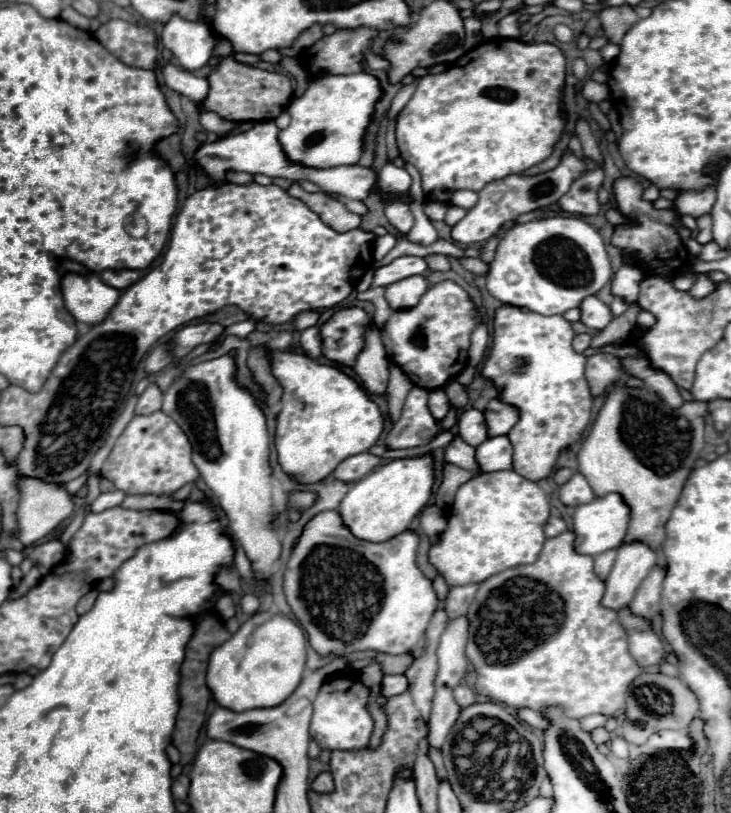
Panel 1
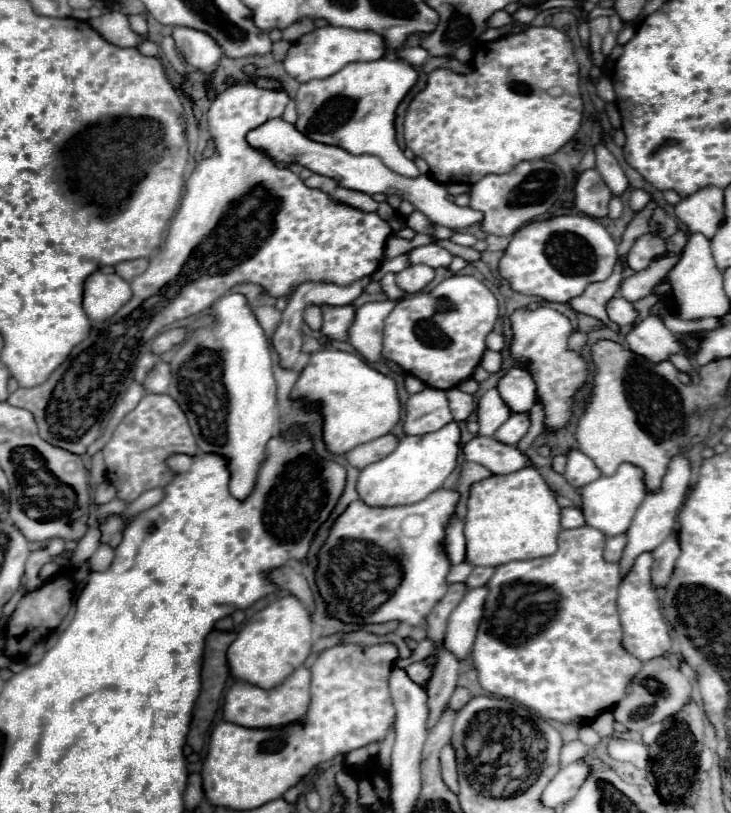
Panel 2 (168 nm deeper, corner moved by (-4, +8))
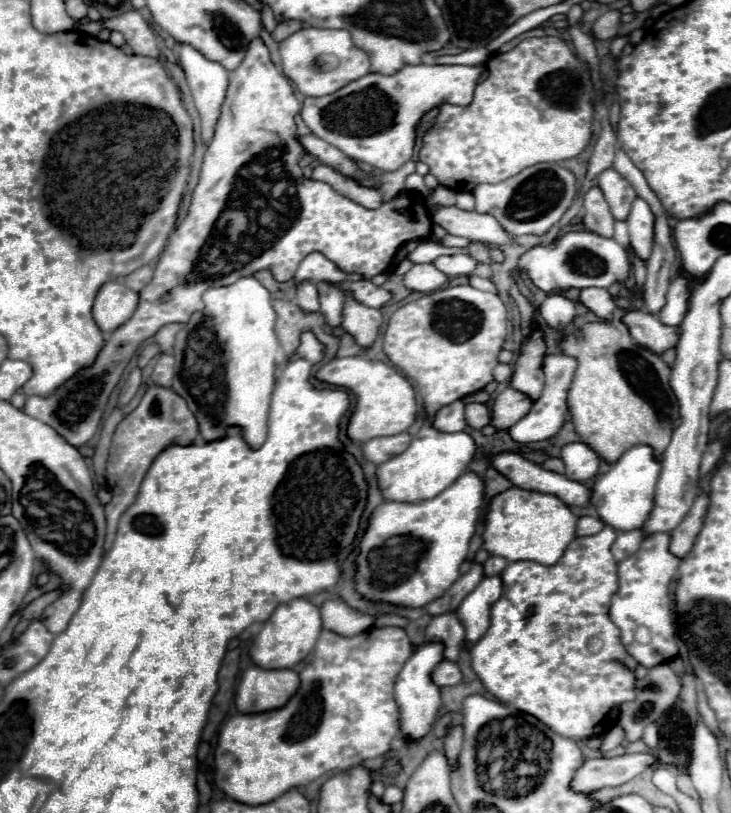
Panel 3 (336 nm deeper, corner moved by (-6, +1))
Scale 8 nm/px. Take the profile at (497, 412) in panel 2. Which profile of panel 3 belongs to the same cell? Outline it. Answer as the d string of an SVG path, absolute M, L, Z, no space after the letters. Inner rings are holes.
M516 388L502 390L492 406L492 426L496 426L498 430L508 430L528 414L532 404L534 402Z

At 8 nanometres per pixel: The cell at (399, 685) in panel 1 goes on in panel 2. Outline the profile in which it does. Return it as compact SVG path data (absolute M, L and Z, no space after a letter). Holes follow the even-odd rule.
M410 663L408 667L406 667L406 673L408 673L408 677L414 681L414 683L418 683L418 685L424 685L428 679L430 679L430 675L432 675L432 667L430 665L422 665L422 663Z

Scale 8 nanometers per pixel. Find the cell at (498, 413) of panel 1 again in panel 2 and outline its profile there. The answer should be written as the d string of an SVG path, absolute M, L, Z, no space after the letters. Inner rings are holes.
M512 367L500 379L496 389L502 401L508 405L510 413L530 413L536 399L536 385L524 367Z

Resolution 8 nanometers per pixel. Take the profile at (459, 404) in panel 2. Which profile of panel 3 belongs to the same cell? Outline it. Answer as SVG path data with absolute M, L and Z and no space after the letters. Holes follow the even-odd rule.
M466 404L466 422L472 428L484 428L492 420L490 408L486 404Z

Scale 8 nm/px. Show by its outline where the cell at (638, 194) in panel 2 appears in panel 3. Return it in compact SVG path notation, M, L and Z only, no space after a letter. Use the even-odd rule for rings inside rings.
M636 198L632 202L632 210L630 210L630 216L628 216L626 224L628 224L628 230L630 230L632 248L644 260L652 252L652 244L654 244L654 220L656 218L654 218L648 202L642 200L642 198Z

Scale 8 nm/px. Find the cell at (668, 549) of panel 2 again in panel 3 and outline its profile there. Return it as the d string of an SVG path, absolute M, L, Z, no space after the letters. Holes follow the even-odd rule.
M700 494L690 512L686 514L686 518L680 522L680 526L676 526L670 536L672 536L672 542L670 542L670 550L672 554L676 554L678 558L684 558L690 550L692 550L692 544L702 528L702 520L708 512L708 504L710 504L710 496L708 494Z

